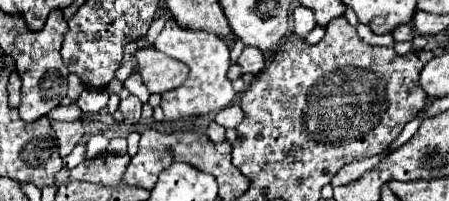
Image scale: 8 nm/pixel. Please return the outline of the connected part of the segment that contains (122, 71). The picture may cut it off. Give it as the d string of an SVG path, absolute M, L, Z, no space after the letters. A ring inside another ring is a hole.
M139 39L125 45L123 61L121 61L121 65L117 67L117 71L115 71L115 79L117 79L117 81L125 81L125 79L133 73L133 69L135 69L135 57L133 57L133 53L135 53L137 49L145 47L145 45L147 45L147 43L145 43L145 41L139 41Z

